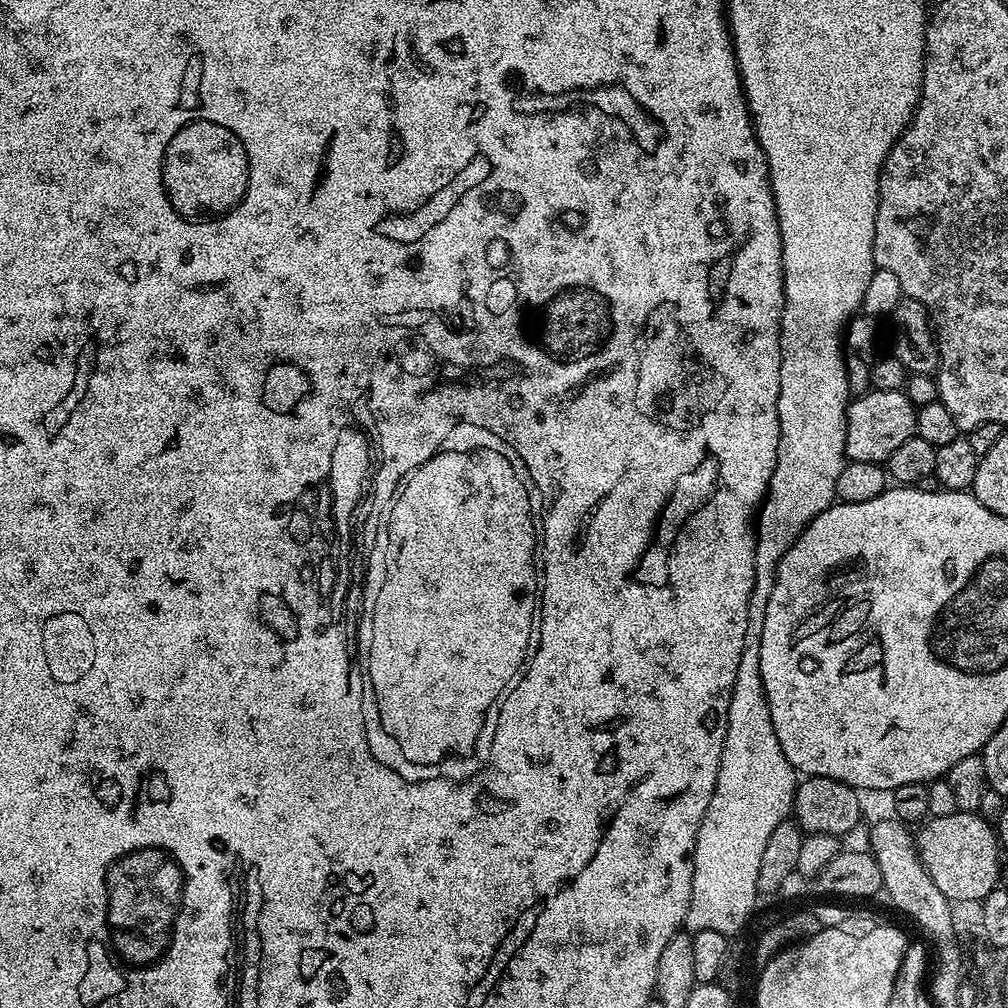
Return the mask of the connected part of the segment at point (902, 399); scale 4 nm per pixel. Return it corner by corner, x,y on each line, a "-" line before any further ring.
869,390
864,396
855,397
848,405
845,457
858,463
880,464
887,461
888,456
894,454
894,450
898,450
898,446
902,446
902,442
906,442
906,438
910,438
917,431
916,415
916,405
910,402
910,398
903,391

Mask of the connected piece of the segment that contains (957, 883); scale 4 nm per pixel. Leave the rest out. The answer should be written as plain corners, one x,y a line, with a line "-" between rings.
958,810
954,814
934,816
920,830
920,833
915,833
914,839
922,866
926,866
926,874
934,878
934,886
938,886
938,890
942,890
944,897
953,905
975,905
1001,883
1000,841
995,827
984,820
979,812

